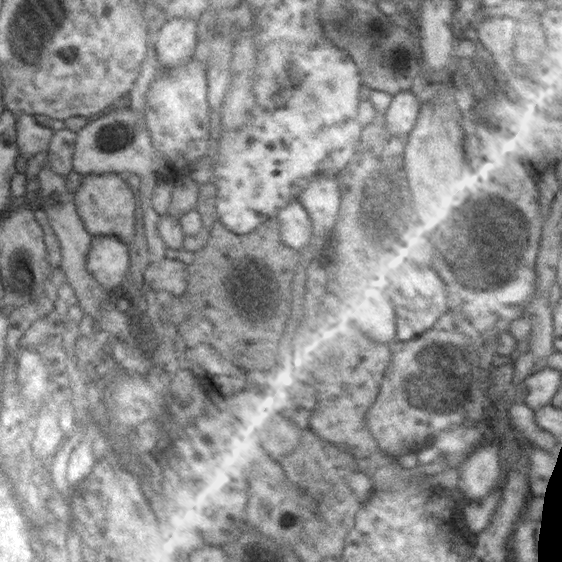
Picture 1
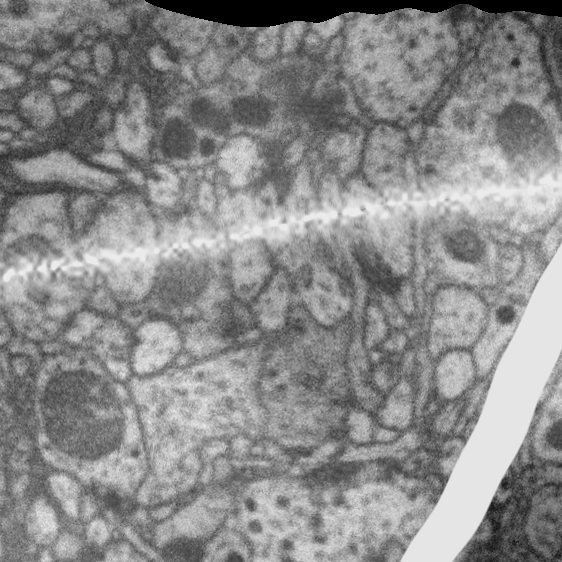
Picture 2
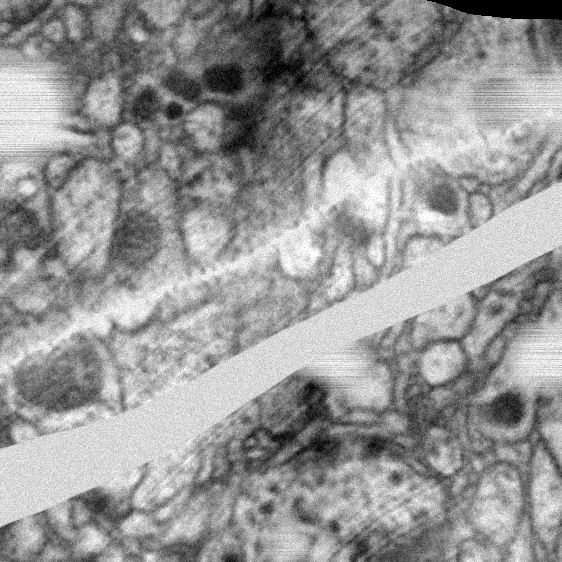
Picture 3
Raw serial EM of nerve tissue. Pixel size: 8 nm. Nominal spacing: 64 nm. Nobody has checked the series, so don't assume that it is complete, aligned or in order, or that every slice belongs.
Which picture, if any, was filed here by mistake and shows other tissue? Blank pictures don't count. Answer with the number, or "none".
none

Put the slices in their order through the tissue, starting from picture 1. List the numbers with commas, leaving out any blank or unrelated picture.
1, 2, 3

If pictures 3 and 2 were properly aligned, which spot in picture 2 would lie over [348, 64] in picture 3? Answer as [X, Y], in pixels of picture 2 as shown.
[375, 106]

